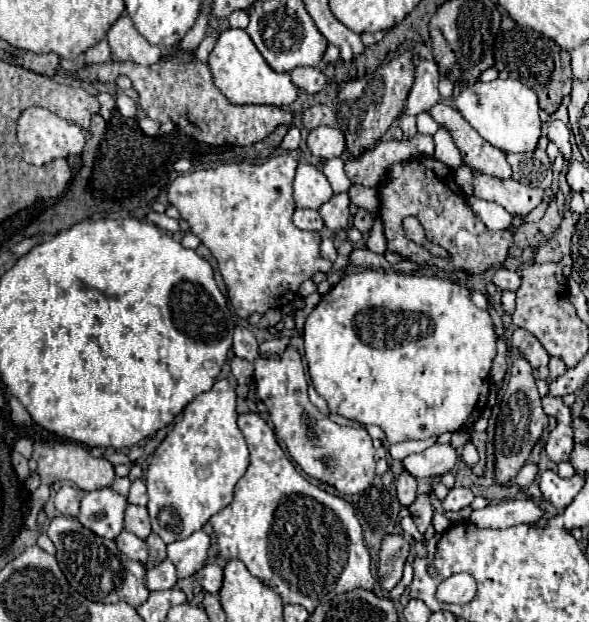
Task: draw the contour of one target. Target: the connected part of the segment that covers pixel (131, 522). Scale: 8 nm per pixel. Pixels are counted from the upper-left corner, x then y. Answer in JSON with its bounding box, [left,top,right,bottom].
[125,504,151,540]

